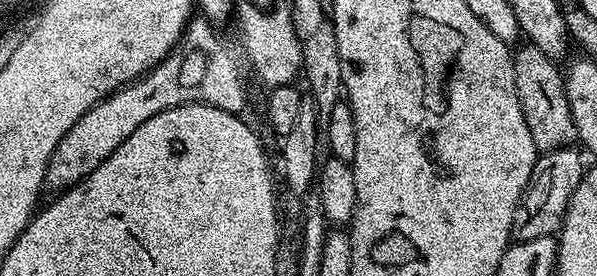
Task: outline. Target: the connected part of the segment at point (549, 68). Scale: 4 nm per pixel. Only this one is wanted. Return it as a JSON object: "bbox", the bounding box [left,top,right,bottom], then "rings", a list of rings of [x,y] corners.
{"bbox":[513,43,577,153],"rings":[[[526,43],[524,47],[513,52],[513,65],[515,86],[523,118],[527,122],[527,130],[531,130],[531,138],[538,153],[553,152],[556,148],[568,148],[574,143],[577,131],[571,118],[571,106],[565,93],[565,77],[562,69],[558,61],[543,54],[543,50],[539,50],[534,44]]]}

